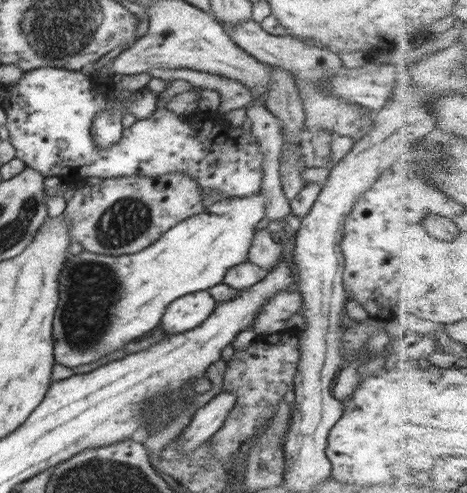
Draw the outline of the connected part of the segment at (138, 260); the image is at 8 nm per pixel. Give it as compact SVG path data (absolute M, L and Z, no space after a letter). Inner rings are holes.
M256 192L251 196L237 196L233 199L226 198L223 202L205 207L202 213L178 222L151 246L133 254L117 256L115 262L107 255L95 254L85 249L76 255L69 254L58 278L59 302L52 328L54 362L59 362L67 368L77 368L83 364L97 362L112 352L122 350L135 338L143 338L158 328L159 320L174 300L192 292L208 291L212 286L223 283L229 268L247 261L248 250L256 233L255 226L266 217L265 203L266 194L262 192Z

